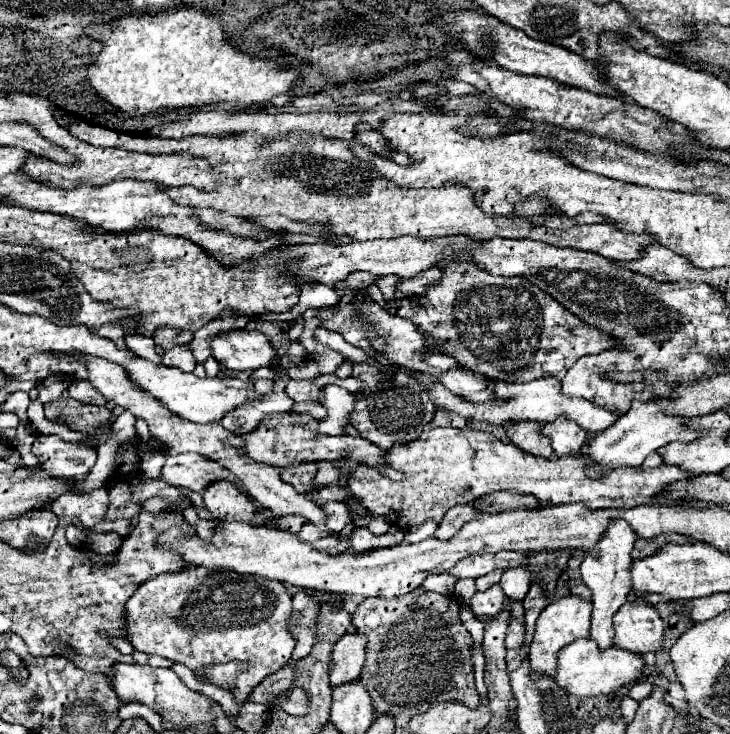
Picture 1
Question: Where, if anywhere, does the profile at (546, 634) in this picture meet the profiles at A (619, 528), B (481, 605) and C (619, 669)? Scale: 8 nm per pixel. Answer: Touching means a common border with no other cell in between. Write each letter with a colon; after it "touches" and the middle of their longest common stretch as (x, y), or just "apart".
A: touches (591, 617)
B: apart
C: touches (561, 648)

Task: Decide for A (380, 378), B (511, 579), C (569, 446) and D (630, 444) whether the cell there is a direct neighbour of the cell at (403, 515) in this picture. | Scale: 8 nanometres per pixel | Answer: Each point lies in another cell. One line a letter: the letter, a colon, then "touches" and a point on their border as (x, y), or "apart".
A: touches (407, 441)
B: apart
C: touches (568, 454)
D: touches (604, 475)

